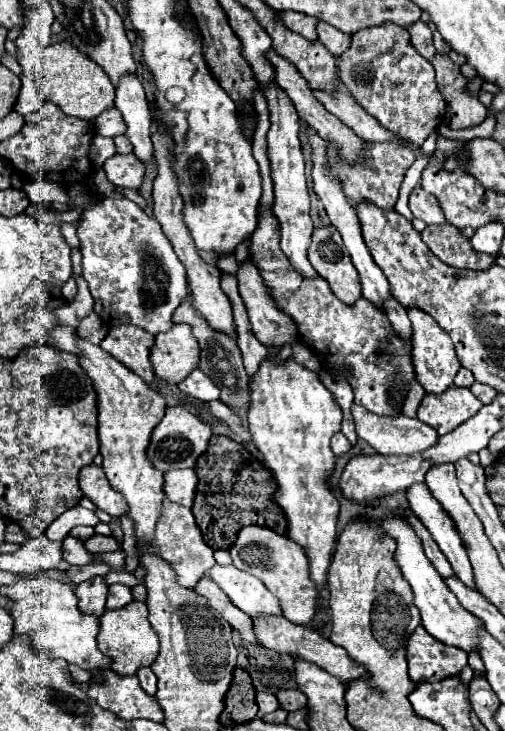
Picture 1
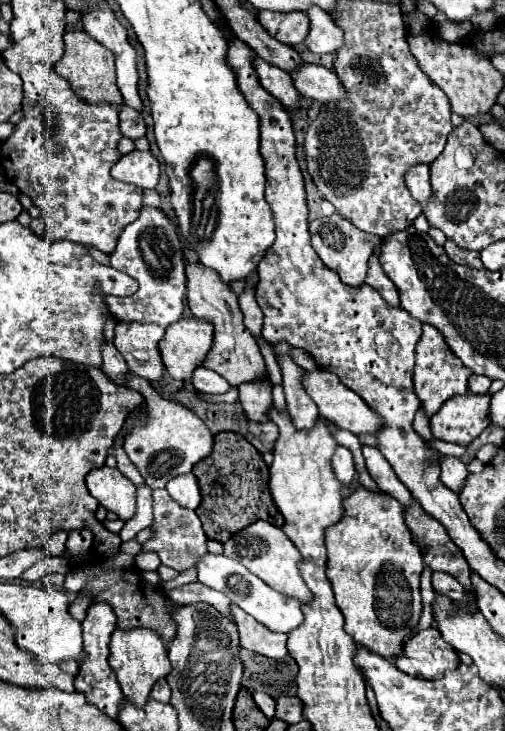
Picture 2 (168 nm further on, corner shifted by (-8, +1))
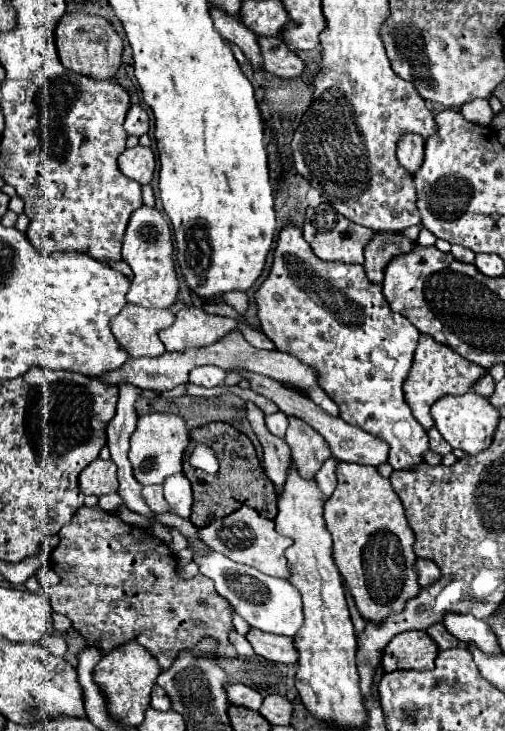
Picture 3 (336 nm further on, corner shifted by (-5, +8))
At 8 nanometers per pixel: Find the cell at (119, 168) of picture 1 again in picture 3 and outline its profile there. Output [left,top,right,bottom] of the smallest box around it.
[119,147,155,185]

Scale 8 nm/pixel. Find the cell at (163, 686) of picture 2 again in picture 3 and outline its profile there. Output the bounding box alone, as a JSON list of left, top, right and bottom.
[151,685,171,711]

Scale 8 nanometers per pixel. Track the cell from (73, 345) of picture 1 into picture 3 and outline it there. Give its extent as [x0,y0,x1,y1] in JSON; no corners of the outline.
[129,415,189,485]

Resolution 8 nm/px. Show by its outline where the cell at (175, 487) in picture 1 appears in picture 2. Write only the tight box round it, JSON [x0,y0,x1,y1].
[166,472,200,510]

